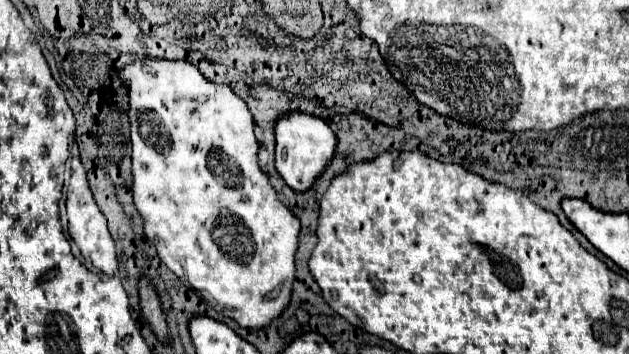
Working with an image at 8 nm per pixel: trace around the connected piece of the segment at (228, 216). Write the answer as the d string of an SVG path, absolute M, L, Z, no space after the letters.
M143 58L131 66L125 66L119 76L123 84L129 86L129 120L131 120L131 144L133 144L133 202L145 220L147 238L157 246L157 254L167 264L167 268L173 270L181 278L181 282L187 284L189 288L203 292L199 296L203 300L209 300L209 304L217 308L217 312L233 318L241 328L247 330L267 328L275 318L279 318L279 314L283 314L287 302L291 300L291 286L295 280L295 254L299 248L301 224L299 218L295 218L291 210L283 206L283 202L277 198L275 188L269 184L267 174L259 168L257 162L259 142L253 134L255 122L251 112L241 102L241 98L233 94L229 86L213 84L205 80L203 74L193 64L183 60L171 62L171 60Z

